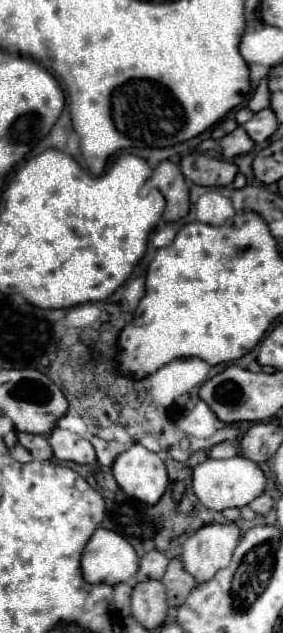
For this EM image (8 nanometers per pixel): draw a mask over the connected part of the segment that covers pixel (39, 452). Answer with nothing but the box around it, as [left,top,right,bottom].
[17,433,53,461]

